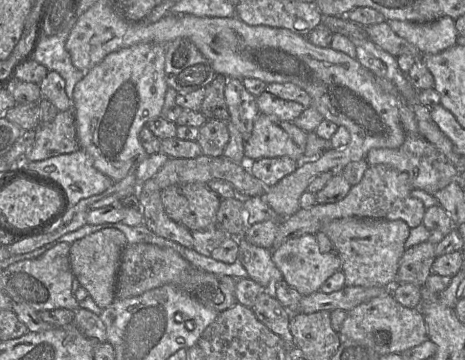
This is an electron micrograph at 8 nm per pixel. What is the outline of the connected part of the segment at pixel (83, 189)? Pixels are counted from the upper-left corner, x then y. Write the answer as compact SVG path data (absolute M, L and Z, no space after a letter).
M81 149L41 161L24 159L19 163L40 175L58 181L67 193L70 206L104 192L114 183L94 167L92 159Z

